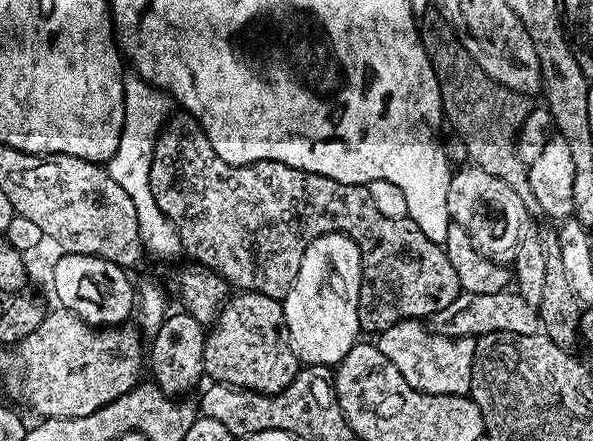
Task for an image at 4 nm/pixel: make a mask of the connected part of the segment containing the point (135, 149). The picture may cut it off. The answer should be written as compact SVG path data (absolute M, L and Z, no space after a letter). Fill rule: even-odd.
M136 73L127 74L122 84L124 85L124 129L120 133L120 145L108 164L110 176L112 181L116 181L116 185L120 185L120 189L124 189L124 193L128 193L128 197L132 197L132 205L136 205L138 228L144 240L145 250L149 254L151 251L154 255L179 254L180 244L177 238L158 239L161 235L173 236L175 229L162 214L158 202L152 197L150 188L150 170L156 141L162 126L175 110L176 104L167 92L153 87Z

